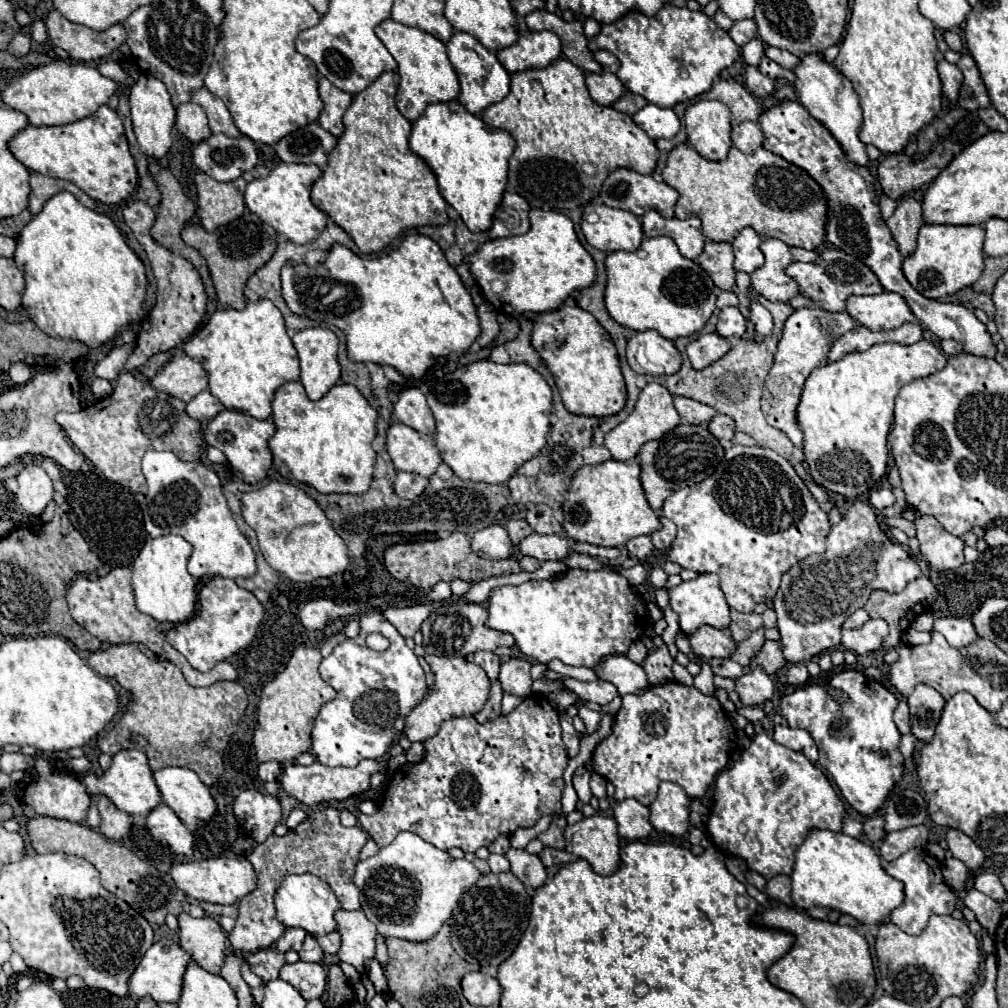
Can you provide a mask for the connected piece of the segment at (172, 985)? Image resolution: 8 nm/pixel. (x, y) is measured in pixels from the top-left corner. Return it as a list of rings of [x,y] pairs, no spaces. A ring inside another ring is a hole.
[[[164,938],[154,942],[148,952],[142,956],[140,964],[128,980],[128,990],[136,1000],[152,998],[154,1002],[178,1002],[182,990],[182,974],[190,962],[190,954],[184,952],[176,942]]]

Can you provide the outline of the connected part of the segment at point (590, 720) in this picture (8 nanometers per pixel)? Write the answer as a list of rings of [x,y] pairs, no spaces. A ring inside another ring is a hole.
[[[580,708],[580,716],[584,718],[584,722],[586,722],[586,730],[588,730],[588,734],[594,734],[598,728],[600,728],[600,720],[602,720],[602,714],[598,712],[590,712],[588,708]]]

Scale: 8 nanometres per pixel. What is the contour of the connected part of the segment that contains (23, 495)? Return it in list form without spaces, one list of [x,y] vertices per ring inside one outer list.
[[[28,464],[18,476],[16,502],[34,516],[40,516],[46,504],[52,500],[52,480],[38,464]]]

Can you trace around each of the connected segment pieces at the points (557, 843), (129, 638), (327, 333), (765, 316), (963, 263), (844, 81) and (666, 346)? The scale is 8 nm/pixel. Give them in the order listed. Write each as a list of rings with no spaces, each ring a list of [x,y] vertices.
[[[554,816],[552,824],[548,826],[546,832],[538,834],[538,840],[544,844],[544,846],[552,846],[552,848],[558,848],[562,850],[564,848],[564,828],[566,828],[566,818],[564,816]]]
[[[112,568],[106,576],[100,576],[100,578],[76,576],[72,586],[66,592],[66,600],[68,600],[68,608],[70,608],[72,618],[82,628],[86,628],[90,634],[94,634],[100,642],[144,644],[150,652],[154,652],[154,654],[162,656],[164,660],[170,660],[172,664],[176,664],[182,670],[182,674],[184,674],[184,678],[190,686],[210,686],[218,680],[236,680],[236,670],[228,662],[220,662],[208,672],[198,672],[188,664],[188,660],[176,648],[172,648],[166,642],[164,632],[158,630],[158,622],[152,616],[142,614],[134,604],[132,586],[130,586],[130,568]]]
[[[306,328],[306,330],[300,330],[292,336],[292,344],[294,344],[298,358],[300,358],[300,368],[302,368],[300,382],[306,390],[306,394],[310,400],[320,400],[340,380],[340,366],[336,360],[338,338],[328,328]]]
[[[758,300],[750,302],[750,318],[748,320],[754,324],[754,330],[760,336],[770,336],[770,332],[772,332],[772,316]]]
[[[922,224],[918,234],[918,248],[912,256],[904,258],[902,270],[906,280],[930,300],[944,300],[960,288],[972,286],[984,270],[984,228],[982,226],[940,226]]]
[[[808,52],[808,54],[800,54],[798,58],[800,62],[794,68],[794,74],[796,74],[794,90],[798,94],[798,102],[832,132],[832,136],[842,144],[846,156],[852,162],[860,166],[868,166],[864,144],[858,140],[858,128],[862,124],[862,110],[858,104],[858,94],[852,88],[852,82],[832,62],[828,62],[822,52]]]
[[[644,330],[644,332],[634,332],[630,338],[628,338],[628,346],[626,346],[626,358],[628,358],[628,364],[634,372],[640,372],[640,374],[648,374],[646,368],[642,368],[636,360],[636,352],[638,352],[638,346],[644,346],[644,354],[648,358],[648,362],[656,364],[656,366],[662,366],[664,374],[674,374],[678,372],[680,364],[682,364],[682,358],[678,354],[678,350],[674,348],[672,340],[666,340],[662,338],[656,330]]]

